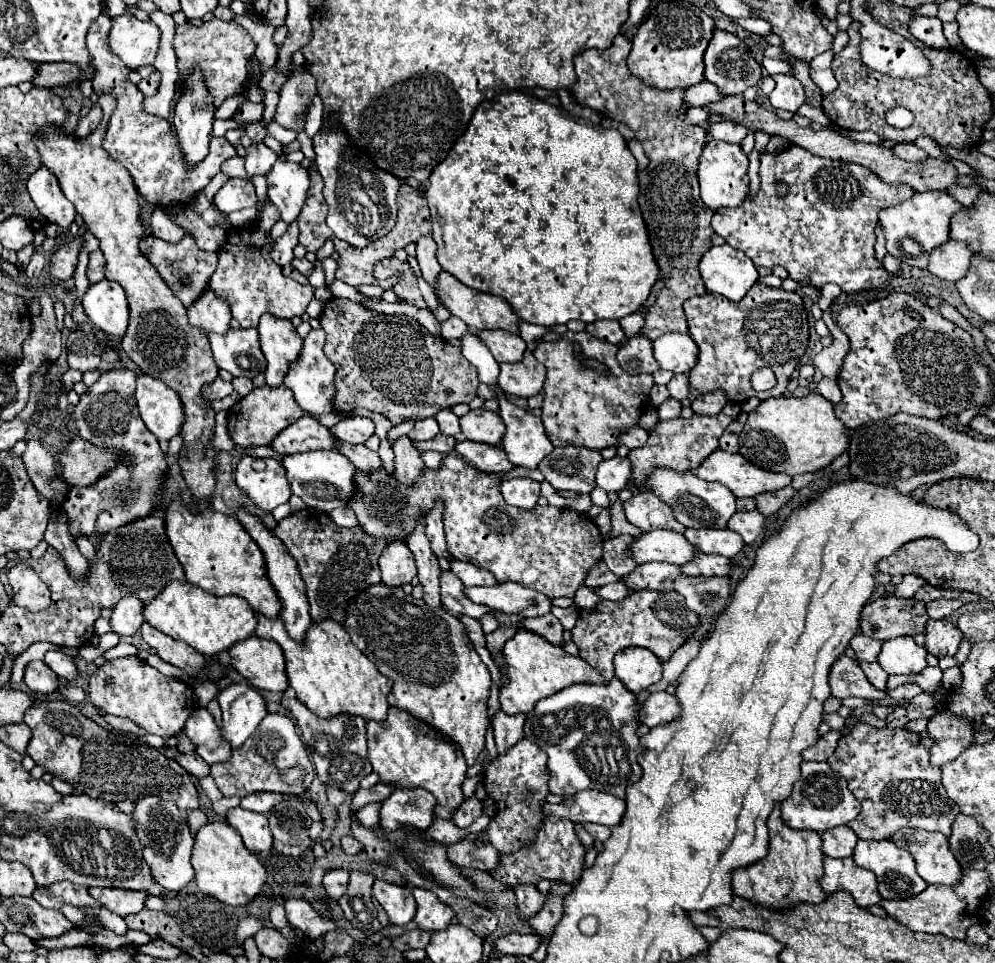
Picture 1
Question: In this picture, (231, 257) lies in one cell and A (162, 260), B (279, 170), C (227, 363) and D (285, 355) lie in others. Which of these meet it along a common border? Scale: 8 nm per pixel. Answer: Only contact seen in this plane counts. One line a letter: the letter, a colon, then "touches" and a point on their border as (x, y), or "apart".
A: touches (213, 271)
B: touches (275, 206)
C: touches (248, 327)
D: touches (273, 316)

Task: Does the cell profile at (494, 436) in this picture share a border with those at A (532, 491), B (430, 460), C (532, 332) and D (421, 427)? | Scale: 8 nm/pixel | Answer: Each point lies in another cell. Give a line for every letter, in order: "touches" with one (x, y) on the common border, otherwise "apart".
A: apart
B: apart
C: apart
D: apart

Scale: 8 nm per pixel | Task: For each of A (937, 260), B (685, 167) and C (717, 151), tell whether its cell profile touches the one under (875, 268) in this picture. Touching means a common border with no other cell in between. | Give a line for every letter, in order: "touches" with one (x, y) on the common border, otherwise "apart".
A: apart
B: touches (711, 223)
C: touches (732, 207)

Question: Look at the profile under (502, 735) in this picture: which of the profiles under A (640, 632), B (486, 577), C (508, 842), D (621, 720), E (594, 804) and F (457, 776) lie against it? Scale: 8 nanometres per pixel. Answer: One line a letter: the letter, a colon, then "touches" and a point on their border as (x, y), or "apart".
A: apart
B: apart
C: touches (511, 748)
D: touches (523, 726)
E: apart
F: apart

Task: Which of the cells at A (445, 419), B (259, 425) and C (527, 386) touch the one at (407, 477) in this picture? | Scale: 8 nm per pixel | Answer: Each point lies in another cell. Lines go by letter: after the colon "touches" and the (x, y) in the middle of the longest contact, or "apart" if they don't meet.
A: apart
B: apart
C: apart

